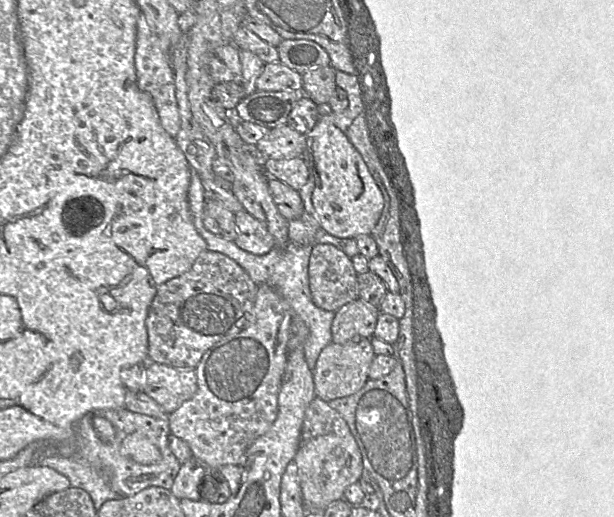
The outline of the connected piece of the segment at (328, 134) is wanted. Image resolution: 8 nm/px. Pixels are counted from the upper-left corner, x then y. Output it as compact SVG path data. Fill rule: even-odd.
M328 113L319 116L315 126L305 135L305 149L302 160L314 177L312 203L322 231L338 237L355 239L360 235L370 235L378 222L384 207L384 198L376 182L369 173L359 152L351 144L344 132L331 122Z

